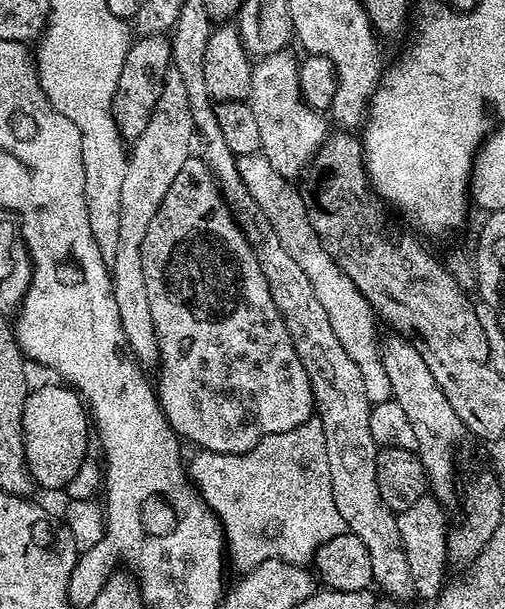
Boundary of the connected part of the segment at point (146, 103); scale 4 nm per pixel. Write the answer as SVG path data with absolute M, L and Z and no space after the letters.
M149 33L133 41L122 64L122 76L118 80L116 95L112 101L112 115L120 129L121 138L135 140L142 128L146 128L146 120L150 120L150 112L154 112L158 96L162 96L164 81L171 66L172 43L164 34Z

